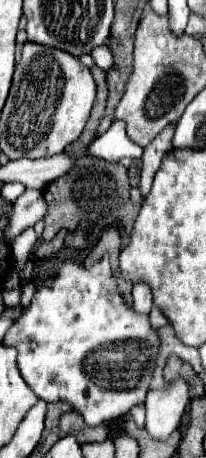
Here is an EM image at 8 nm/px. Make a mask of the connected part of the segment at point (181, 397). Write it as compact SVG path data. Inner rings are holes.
M181 377L175 383L167 383L161 389L149 389L145 399L145 427L149 435L153 439L167 439L179 427L189 399L189 385Z

